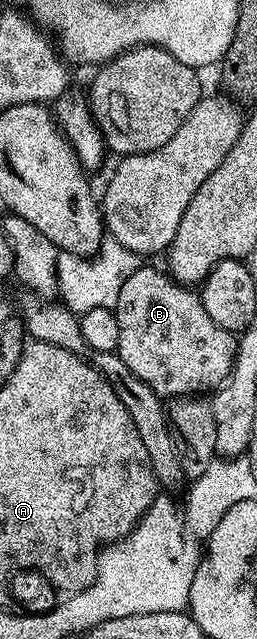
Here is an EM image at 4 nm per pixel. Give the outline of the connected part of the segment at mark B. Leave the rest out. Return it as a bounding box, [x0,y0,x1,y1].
[114,268,237,397]

